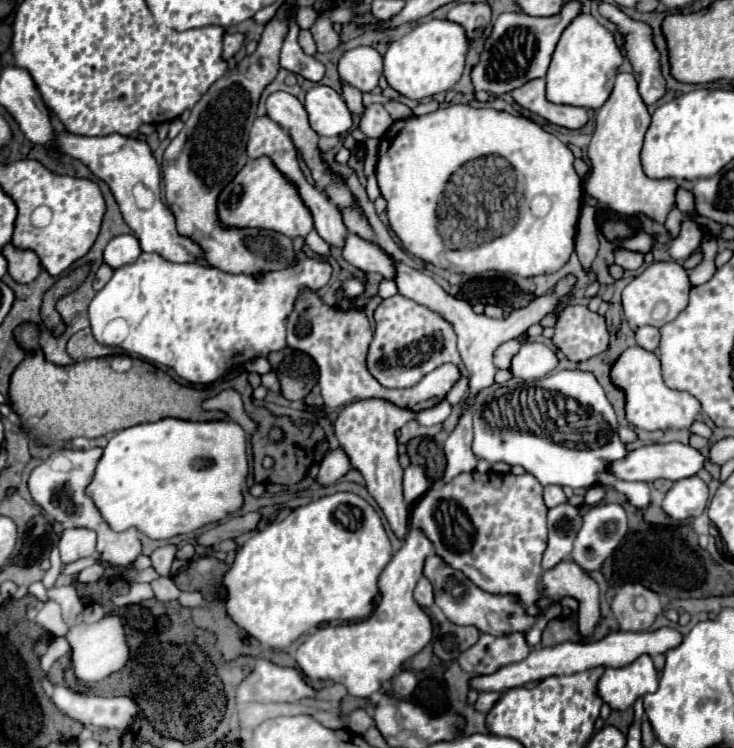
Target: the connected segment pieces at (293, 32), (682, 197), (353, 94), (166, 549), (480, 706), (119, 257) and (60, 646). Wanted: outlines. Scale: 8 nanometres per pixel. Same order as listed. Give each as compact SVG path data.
M291 22L289 34L281 48L281 66L293 74L303 76L309 82L319 82L325 76L325 66L301 50L297 36L299 36L299 26Z
M679 188L677 190L677 208L683 212L683 214L695 214L695 198L691 192Z
M341 82L341 88L343 88L341 94L343 94L343 100L345 100L347 108L355 114L361 114L365 110L363 104L361 104L361 92L357 88L353 88L349 82Z
M163 546L163 548L157 548L157 550L151 554L153 568L155 568L161 576L167 576L167 574L169 574L169 568L171 568L173 558L175 558L175 546Z
M481 692L479 698L477 698L477 702L475 702L475 710L487 714L493 708L493 704L497 702L497 698L499 698L497 692Z
M123 234L123 236L117 236L113 238L107 248L105 248L105 254L103 254L103 260L105 264L109 264L113 270L125 266L125 264L131 264L133 260L137 260L137 256L141 254L141 246L139 246L139 240L133 236L133 234Z
M57 638L57 640L49 646L49 650L41 656L41 668L43 668L45 672L49 672L51 662L55 662L55 660L57 660L57 658L61 658L61 656L65 656L65 654L67 654L67 650L69 650L69 646L67 646L65 638Z

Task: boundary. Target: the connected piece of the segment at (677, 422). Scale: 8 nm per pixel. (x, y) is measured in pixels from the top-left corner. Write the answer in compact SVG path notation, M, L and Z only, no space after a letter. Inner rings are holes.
M641 346L627 348L611 366L611 382L625 394L625 416L627 422L643 430L667 430L667 428L689 428L701 406L689 392L671 390L665 386L661 376L659 358L653 352L645 352Z

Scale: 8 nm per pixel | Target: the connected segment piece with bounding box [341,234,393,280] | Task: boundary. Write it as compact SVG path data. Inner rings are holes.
M347 234L343 244L343 258L363 272L379 272L385 278L393 280L393 260L381 252L373 242L359 238L357 234Z

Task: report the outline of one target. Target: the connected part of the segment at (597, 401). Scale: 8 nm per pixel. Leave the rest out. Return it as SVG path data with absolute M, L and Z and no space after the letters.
M559 370L551 372L549 376L535 380L539 388L549 388L557 390L563 396L575 398L583 406L591 406L597 410L603 418L605 416L615 416L613 406L609 404L601 384L595 380L591 372L581 372L581 370Z

